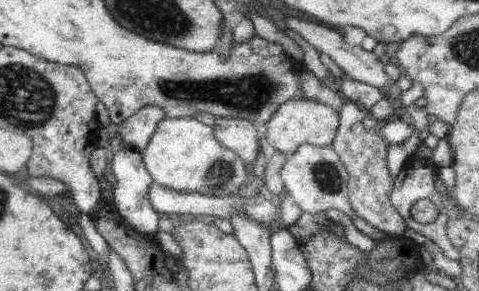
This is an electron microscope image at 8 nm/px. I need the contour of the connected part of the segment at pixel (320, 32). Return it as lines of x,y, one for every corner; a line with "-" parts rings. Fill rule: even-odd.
284,17
284,19
286,19
288,28
296,31
304,41
308,41
319,54
324,53
324,55
328,55
353,80
367,83
385,93
392,87
393,81
384,70
385,60
378,59
375,57
374,52
362,49
360,46
348,45
348,42
344,41
343,35
336,27
322,27
322,25
308,23
308,21
302,21
302,19
296,19
296,17

